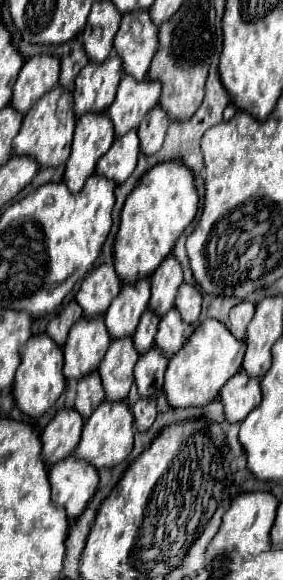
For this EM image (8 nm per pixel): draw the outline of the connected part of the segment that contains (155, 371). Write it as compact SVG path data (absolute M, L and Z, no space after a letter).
M151 348L147 354L139 356L135 364L135 382L141 398L155 398L157 392L161 392L165 368L167 358L157 348Z

